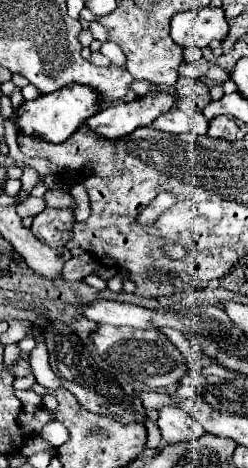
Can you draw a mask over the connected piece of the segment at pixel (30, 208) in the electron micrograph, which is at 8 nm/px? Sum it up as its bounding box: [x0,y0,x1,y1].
[16,196,46,218]

